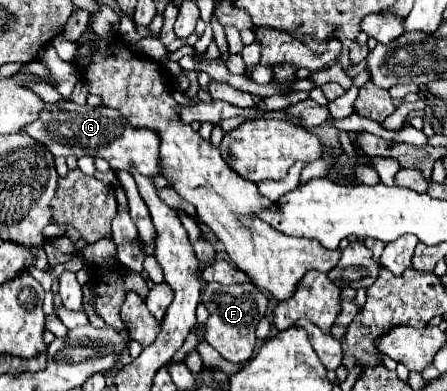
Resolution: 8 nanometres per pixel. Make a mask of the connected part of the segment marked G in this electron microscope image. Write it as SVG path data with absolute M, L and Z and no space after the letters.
M61 101L57 105L47 105L43 117L25 127L25 133L43 143L55 157L83 157L101 155L109 161L113 171L129 171L131 165L143 175L157 177L159 173L159 135L149 129L131 129L123 115L111 107L91 107L75 105L71 101Z

